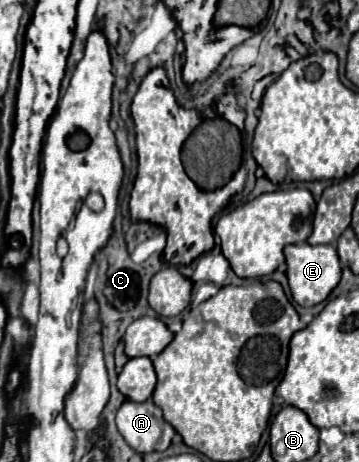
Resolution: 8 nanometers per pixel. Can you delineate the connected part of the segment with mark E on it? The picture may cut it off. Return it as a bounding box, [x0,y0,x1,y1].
[284,243,342,307]

